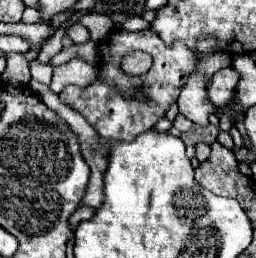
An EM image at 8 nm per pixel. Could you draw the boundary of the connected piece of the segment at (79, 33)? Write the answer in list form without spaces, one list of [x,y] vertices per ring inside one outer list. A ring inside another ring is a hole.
[[[72,22],[72,24],[66,26],[64,30],[66,30],[66,36],[68,36],[72,42],[76,42],[76,44],[90,40],[90,30],[88,30],[84,24],[80,24],[80,22]]]

